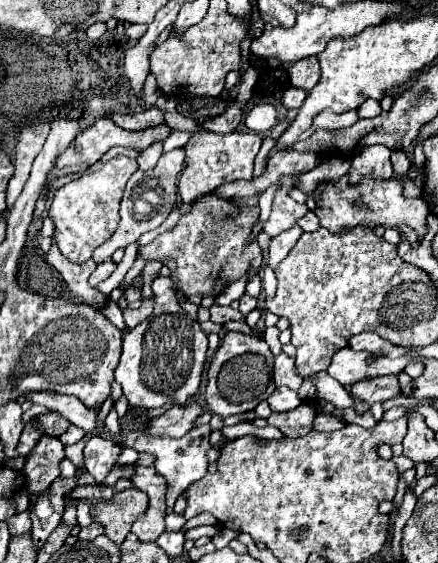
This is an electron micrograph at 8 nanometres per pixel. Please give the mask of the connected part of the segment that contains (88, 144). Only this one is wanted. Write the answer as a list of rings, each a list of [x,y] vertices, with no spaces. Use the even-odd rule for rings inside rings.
[[[110,118],[96,120],[94,126],[82,130],[76,136],[76,140],[72,142],[72,146],[64,154],[60,154],[60,158],[56,160],[56,166],[54,166],[52,174],[48,176],[48,180],[54,178],[54,176],[64,176],[64,174],[72,174],[72,172],[84,172],[90,164],[94,164],[112,146],[126,146],[126,148],[134,148],[134,150],[144,150],[144,148],[152,146],[158,140],[164,142],[170,134],[172,134],[172,128],[166,126],[166,124],[160,124],[160,126],[154,126],[154,128],[146,128],[146,130],[140,130],[140,132],[130,132],[130,130],[124,130],[124,128],[116,126]]]

